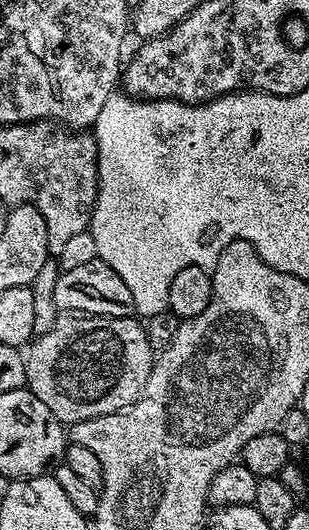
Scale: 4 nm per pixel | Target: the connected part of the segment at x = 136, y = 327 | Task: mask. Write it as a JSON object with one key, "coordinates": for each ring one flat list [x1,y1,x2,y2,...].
{"coordinates":[[61,317,47,333,36,336,24,348,27,389,51,409,63,425,103,417,130,407,141,396,147,377,153,371,155,352,148,343,148,333,136,318,102,319,100,317]]}

